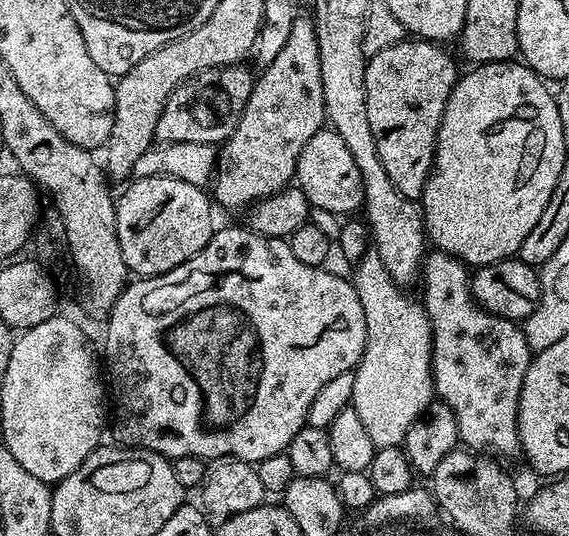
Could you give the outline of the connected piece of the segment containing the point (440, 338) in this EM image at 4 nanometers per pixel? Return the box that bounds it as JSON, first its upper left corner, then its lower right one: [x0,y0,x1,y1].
[423,249,531,457]

